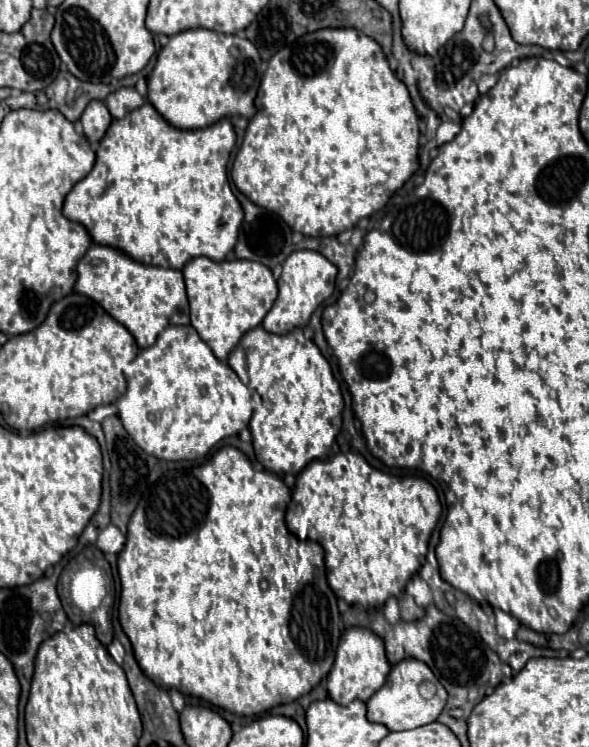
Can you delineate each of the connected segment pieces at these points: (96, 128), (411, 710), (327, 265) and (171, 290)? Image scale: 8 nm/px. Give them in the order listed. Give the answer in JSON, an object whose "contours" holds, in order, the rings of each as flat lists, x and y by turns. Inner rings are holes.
{"contours":[[[93,100,85,108,85,112,81,116,81,124,83,124,85,138,91,142,91,148,93,150,97,150,97,146,99,146,101,138,105,136,111,120,113,120,113,116,107,110,105,102,101,102,101,100]],[[411,658,411,660,399,662,391,668,387,684,379,692,375,692,367,702,367,718,369,718,369,722,385,724,389,730,413,730,413,728,435,722,445,706,445,700,447,700,447,692,441,686,441,682,437,682,437,678,429,670,429,666,425,666,425,662],[423,682,433,682,437,686,435,696,429,700,419,694,419,686]],[[295,250,283,262,283,272,279,278,279,296,273,308,267,312,263,328,273,334,287,334,293,328,305,326,315,308,333,294,335,278,337,278,337,266,331,264,323,254,313,250]],[[93,244,87,250,87,254,81,258,77,272,79,272,79,278,75,284,75,292,85,294,85,296,93,298,95,302,99,302,107,314,111,314,117,322,121,322,135,336,139,348,149,348,157,340,157,334,161,334,161,330,165,330,171,324,181,324,181,326,189,324,189,302,187,302,185,282,183,282,181,270,177,270,177,268,147,266,147,264,133,260,131,256,127,256,125,252,121,252,113,246]]]}

